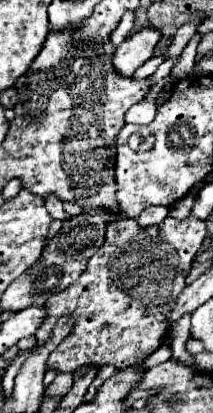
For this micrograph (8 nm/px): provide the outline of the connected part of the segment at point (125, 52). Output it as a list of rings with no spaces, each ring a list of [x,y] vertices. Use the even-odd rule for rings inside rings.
[[[146,25],[146,27],[138,29],[136,33],[132,33],[116,49],[116,55],[112,61],[116,71],[120,71],[120,75],[132,77],[134,71],[138,67],[142,67],[154,55],[154,49],[156,49],[160,37],[162,37],[162,33],[152,25]]]

